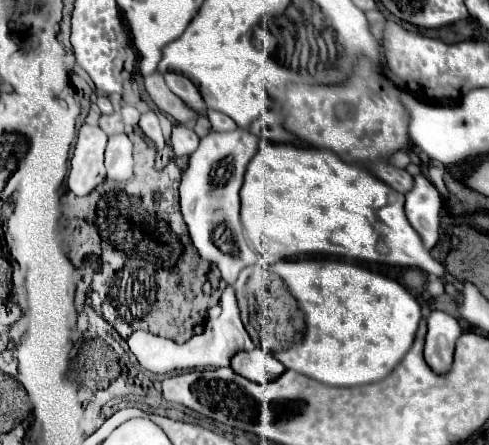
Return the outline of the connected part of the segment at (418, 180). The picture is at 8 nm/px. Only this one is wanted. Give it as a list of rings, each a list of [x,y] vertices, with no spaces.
[[[423,175],[415,177],[415,187],[407,193],[405,215],[411,227],[423,239],[423,245],[431,251],[439,241],[439,213],[441,213],[441,197],[431,181]]]

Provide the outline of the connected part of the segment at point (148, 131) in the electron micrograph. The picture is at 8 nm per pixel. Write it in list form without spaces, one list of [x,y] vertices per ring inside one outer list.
[[[147,111],[141,115],[141,121],[139,121],[139,127],[143,129],[143,133],[155,143],[157,149],[163,149],[165,147],[165,139],[163,139],[163,133],[161,133],[161,125],[159,125],[159,117],[155,111]]]

